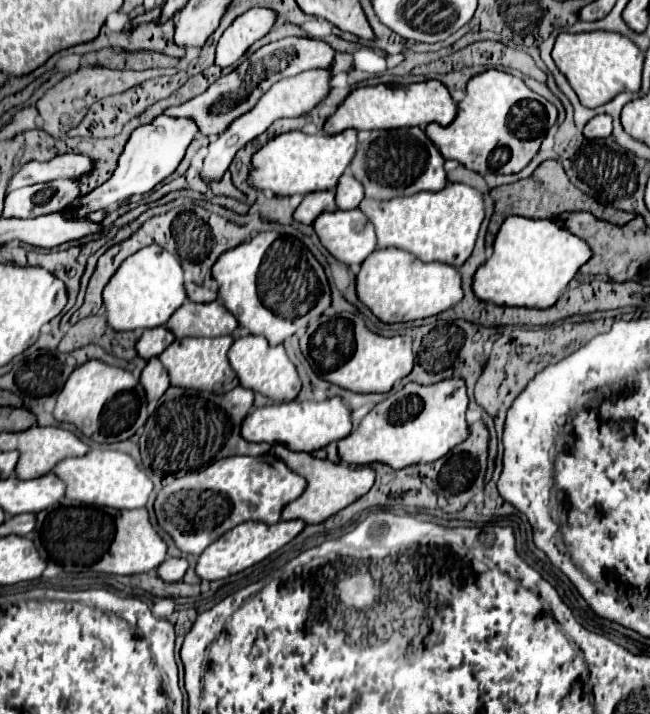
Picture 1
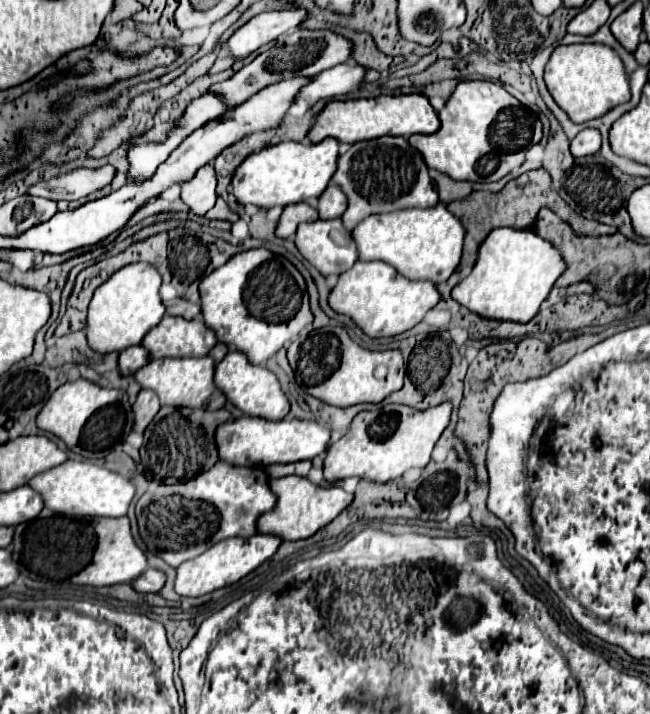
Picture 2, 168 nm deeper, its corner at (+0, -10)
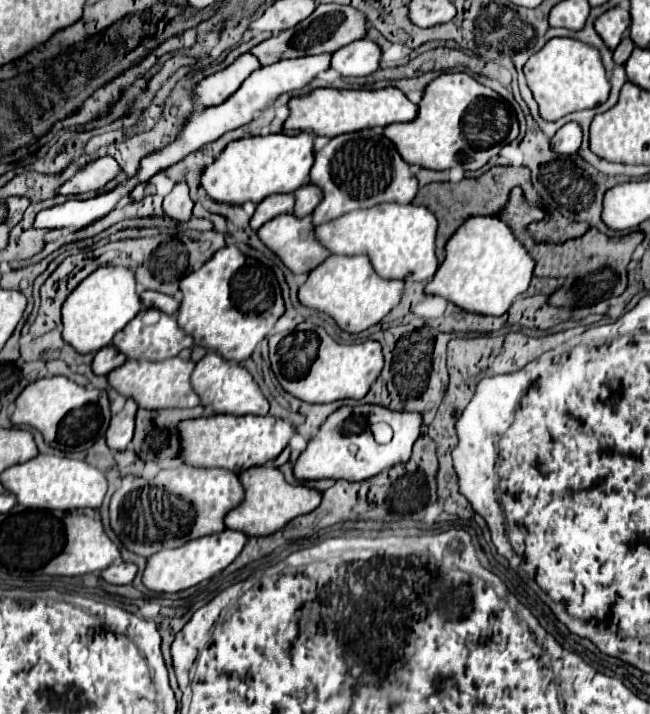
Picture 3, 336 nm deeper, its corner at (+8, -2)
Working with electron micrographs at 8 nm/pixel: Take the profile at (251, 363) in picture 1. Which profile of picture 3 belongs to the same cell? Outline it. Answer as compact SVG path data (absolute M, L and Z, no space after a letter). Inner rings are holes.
M208 352L194 368L190 376L190 384L194 392L200 396L200 404L204 408L212 408L214 414L234 414L234 416L244 416L244 414L258 414L266 416L268 414L268 400L262 396L258 384L252 380L250 372L242 368L240 364L230 364L226 362L220 354Z

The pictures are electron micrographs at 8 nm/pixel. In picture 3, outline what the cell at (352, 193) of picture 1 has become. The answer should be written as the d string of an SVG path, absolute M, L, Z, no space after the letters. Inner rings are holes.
M306 184L294 192L294 198L296 198L294 216L304 218L304 216L310 216L312 210L318 206L318 202L322 200L322 192L314 184Z

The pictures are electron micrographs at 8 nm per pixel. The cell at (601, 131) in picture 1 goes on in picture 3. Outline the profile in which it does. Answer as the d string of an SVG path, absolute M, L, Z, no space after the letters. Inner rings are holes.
M576 122L564 124L552 138L550 138L550 146L556 154L576 154L582 142L582 130Z

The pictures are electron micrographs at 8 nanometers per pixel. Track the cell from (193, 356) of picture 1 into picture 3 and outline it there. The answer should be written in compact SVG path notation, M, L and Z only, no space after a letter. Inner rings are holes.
M170 358L162 362L148 362L148 360L126 360L120 368L112 370L106 378L108 384L122 394L124 398L132 398L138 402L138 408L146 410L160 410L160 408L194 408L200 404L200 398L194 394L190 386L190 374L194 370L192 360Z

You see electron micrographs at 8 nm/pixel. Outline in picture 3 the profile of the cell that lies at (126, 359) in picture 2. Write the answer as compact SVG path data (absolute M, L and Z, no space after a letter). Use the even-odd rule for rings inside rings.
M106 346L106 348L102 348L102 350L98 350L96 354L94 354L94 360L92 360L92 372L94 374L108 374L108 372L112 372L114 368L118 368L118 366L122 366L126 362L126 356L124 354L120 354L116 348L112 348L112 346Z

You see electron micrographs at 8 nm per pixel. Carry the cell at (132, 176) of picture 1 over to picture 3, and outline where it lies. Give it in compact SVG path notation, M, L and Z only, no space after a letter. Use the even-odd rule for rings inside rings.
M250 52L242 54L226 70L216 72L200 82L200 86L192 92L194 104L204 104L204 106L222 104L242 86L248 74L252 74L252 70L258 70L260 66L262 64L258 62L258 58L254 58L254 54Z

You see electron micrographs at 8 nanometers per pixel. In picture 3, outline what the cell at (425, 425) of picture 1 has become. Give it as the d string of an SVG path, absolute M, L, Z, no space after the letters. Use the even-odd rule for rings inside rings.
M360 404L360 406L342 406L336 412L332 412L326 422L320 426L318 434L310 438L306 450L298 456L292 472L298 480L322 480L322 478L334 478L334 480L348 480L348 482L360 482L368 480L376 474L380 474L386 468L392 468L394 464L408 462L412 444L416 442L420 434L420 422L422 416L416 412L394 412L376 404ZM370 422L386 422L394 430L394 438L380 446L374 442L368 426Z

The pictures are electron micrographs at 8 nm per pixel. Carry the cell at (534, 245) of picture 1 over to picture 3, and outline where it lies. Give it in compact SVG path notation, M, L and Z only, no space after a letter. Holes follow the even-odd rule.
M498 216L468 218L446 244L446 258L426 284L426 294L438 294L466 312L502 316L532 278L534 260Z

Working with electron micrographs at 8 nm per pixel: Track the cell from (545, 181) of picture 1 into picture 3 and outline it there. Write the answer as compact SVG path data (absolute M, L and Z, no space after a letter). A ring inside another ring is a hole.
M494 166L488 172L484 172L480 178L464 178L460 182L434 182L434 184L426 184L418 190L416 198L412 204L416 206L424 206L428 208L436 218L438 218L438 238L436 238L436 254L438 260L444 260L444 244L448 242L448 238L456 232L456 228L470 216L494 216L498 214L506 200L508 200L508 192L520 186L524 190L524 196L528 202L532 202L532 198L536 200L536 194L532 192L532 184L530 184L530 170L528 168L516 168L516 166Z

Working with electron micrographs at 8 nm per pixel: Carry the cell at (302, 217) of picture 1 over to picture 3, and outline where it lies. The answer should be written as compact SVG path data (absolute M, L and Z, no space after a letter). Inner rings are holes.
M270 194L270 198L264 198L258 206L254 216L250 218L250 228L258 230L264 222L280 216L280 214L292 214L294 210L294 196L292 194Z

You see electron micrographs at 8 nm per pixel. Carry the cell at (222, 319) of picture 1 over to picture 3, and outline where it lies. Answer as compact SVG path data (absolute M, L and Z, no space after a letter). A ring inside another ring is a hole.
M140 310L138 318L134 318L134 322L130 322L130 326L126 326L126 330L122 330L122 334L118 334L118 338L114 338L112 346L126 354L128 360L168 360L178 356L180 350L190 348L192 346L192 338L188 334L182 334L182 330L178 330L176 318L174 316L166 316L160 310Z

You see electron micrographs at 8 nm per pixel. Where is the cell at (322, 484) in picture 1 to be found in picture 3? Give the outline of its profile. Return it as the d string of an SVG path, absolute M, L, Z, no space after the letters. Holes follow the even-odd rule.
M254 466L244 470L238 478L246 490L246 498L242 506L236 506L230 514L226 514L226 528L244 532L246 536L268 536L286 526L292 518L312 512L322 500L314 488L284 482L282 472L272 466Z

